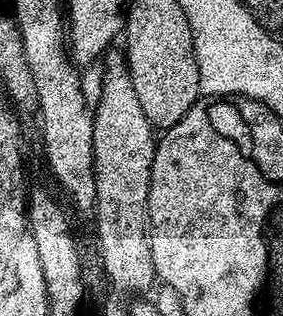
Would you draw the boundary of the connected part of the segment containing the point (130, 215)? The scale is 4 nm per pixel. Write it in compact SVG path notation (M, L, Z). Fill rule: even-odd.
M120 67L106 70L101 97L97 104L95 100L92 109L97 244L101 247L105 274L113 283L114 290L145 294L157 280L149 241L149 187L157 140L153 125L147 114L143 114L143 106L139 106L139 97L135 94L128 67Z

